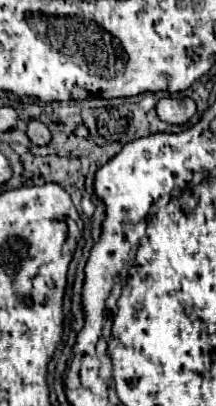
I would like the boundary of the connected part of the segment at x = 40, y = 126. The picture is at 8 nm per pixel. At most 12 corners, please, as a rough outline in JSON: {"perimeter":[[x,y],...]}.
{"perimeter":[[30,121],[26,133],[34,145],[48,145],[48,127]]}

